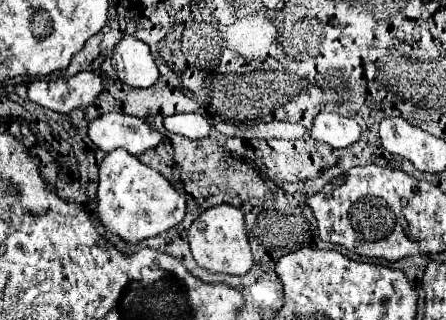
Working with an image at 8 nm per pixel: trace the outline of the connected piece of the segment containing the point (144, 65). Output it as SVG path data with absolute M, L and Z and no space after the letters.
M132 35L122 37L116 45L112 55L112 67L118 79L132 87L152 87L160 77L150 47Z

